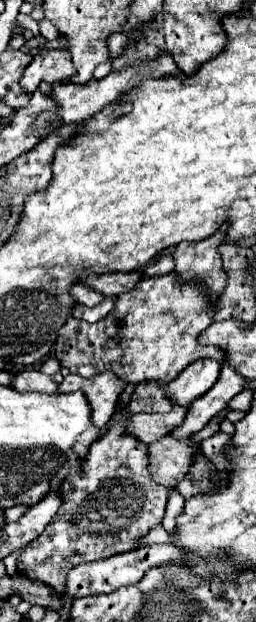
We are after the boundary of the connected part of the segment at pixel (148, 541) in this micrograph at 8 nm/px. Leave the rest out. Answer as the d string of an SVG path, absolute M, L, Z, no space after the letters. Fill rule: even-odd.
M159 524L152 528L148 535L141 539L137 548L149 546L152 544L169 543L171 541L172 535L165 531L162 524Z

